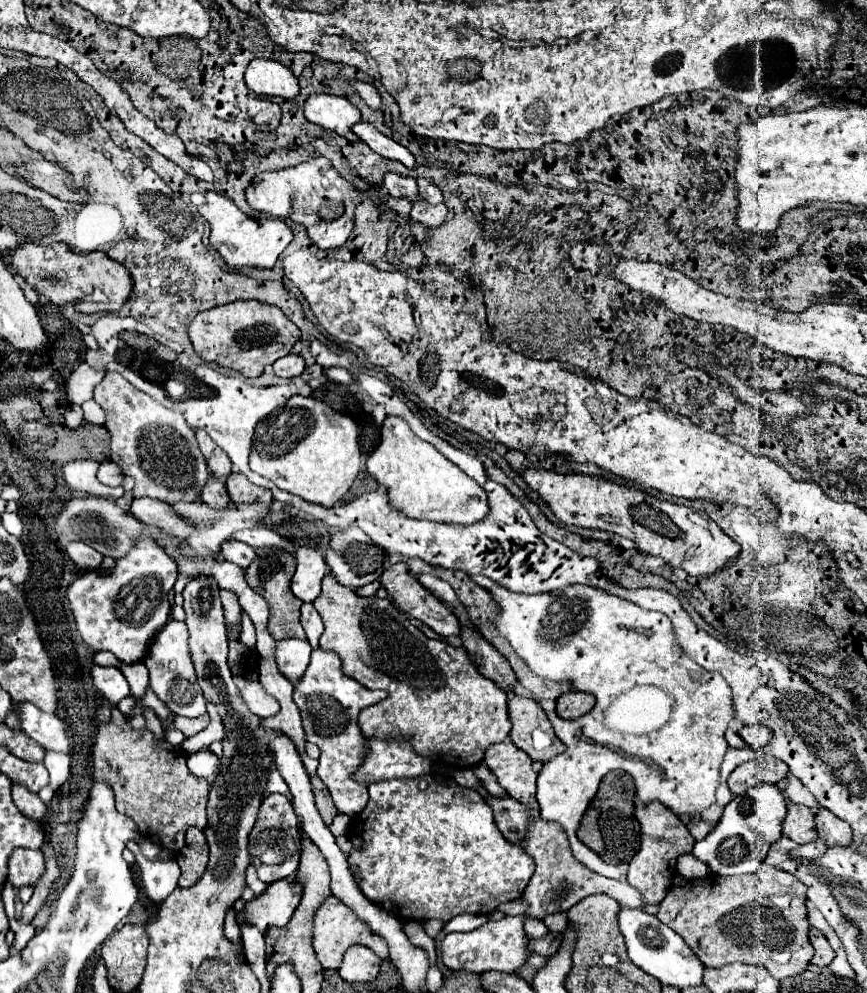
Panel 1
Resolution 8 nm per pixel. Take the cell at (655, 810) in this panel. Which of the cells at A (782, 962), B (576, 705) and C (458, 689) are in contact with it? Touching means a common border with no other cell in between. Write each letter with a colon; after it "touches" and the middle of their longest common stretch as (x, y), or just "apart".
A: touches (665, 894)
B: apart
C: apart

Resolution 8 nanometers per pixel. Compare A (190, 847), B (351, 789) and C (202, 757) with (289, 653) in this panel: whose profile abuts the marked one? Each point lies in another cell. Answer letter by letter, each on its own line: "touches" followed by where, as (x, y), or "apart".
A: apart
B: touches (306, 667)
C: apart

